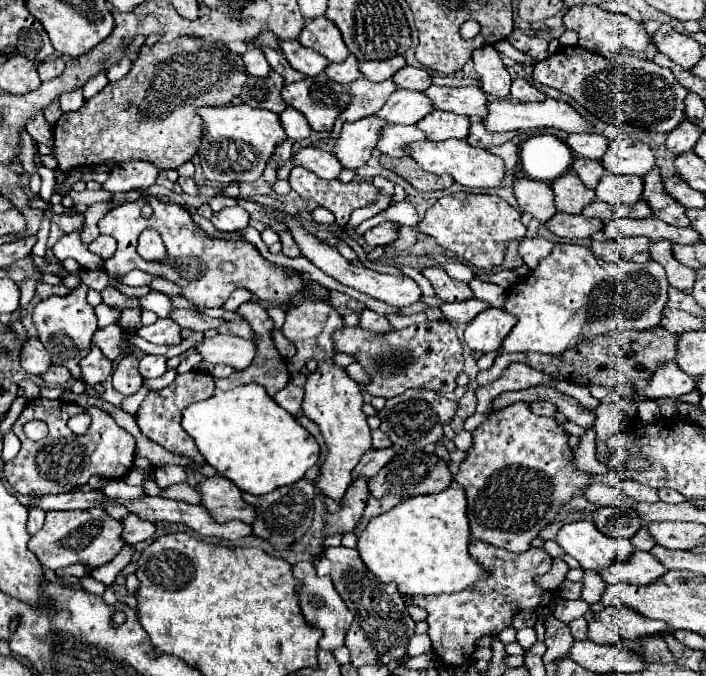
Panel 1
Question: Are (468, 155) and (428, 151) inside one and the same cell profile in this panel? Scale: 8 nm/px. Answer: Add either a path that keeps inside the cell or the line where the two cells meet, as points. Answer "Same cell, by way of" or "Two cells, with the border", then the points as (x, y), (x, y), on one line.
Same cell, by way of (448, 161)

